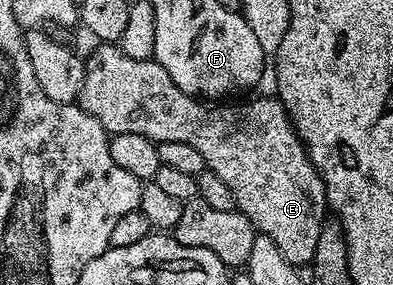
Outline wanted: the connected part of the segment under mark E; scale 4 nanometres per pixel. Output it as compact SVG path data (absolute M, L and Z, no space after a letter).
M101 44L96 48L98 50L93 55L85 58L83 88L77 97L81 109L95 116L110 136L135 132L135 136L147 136L147 140L155 143L171 140L178 144L191 144L191 148L203 155L206 170L215 172L215 176L231 188L236 209L251 220L253 229L274 242L283 260L298 268L308 267L315 256L315 244L319 244L321 227L327 221L325 185L300 136L293 129L293 122L280 98L253 98L250 102L225 100L214 104L183 92L183 88L167 76L167 68L153 58L131 60L131 56L124 54L117 44Z

